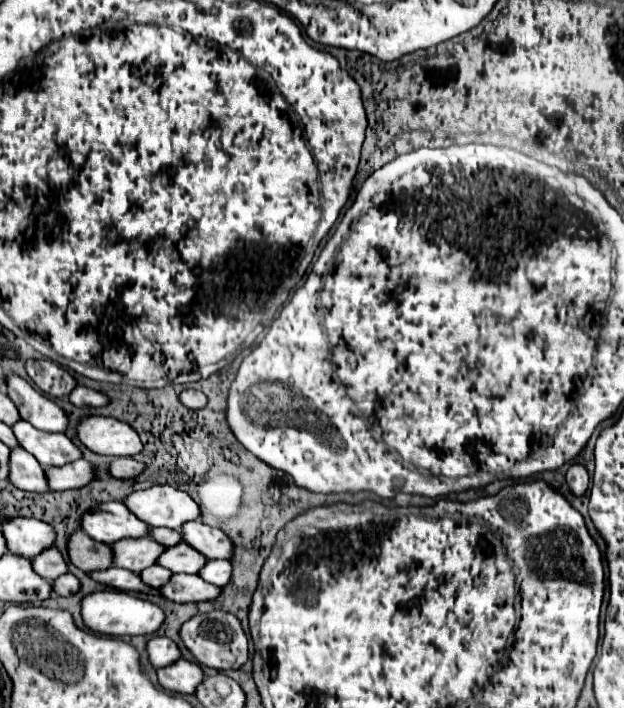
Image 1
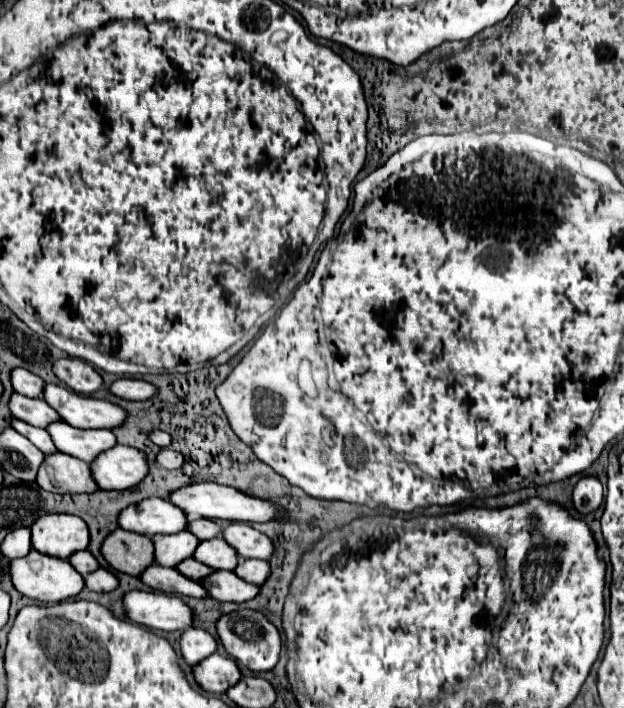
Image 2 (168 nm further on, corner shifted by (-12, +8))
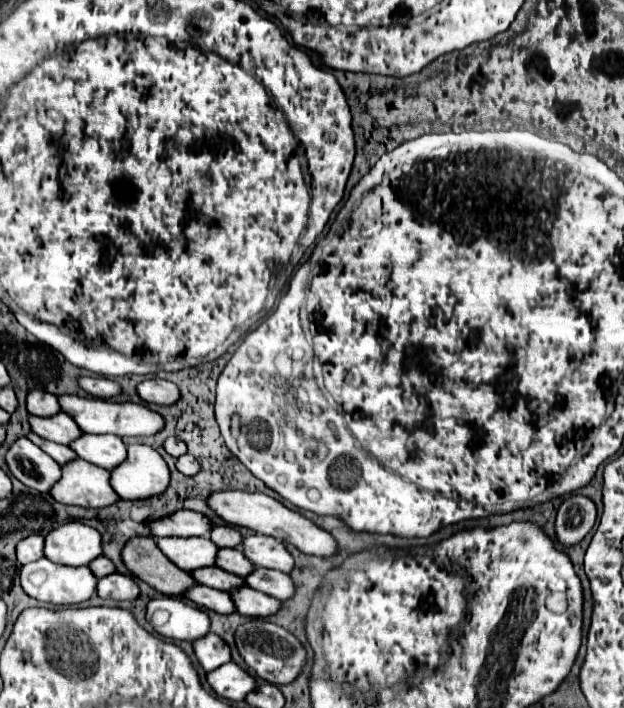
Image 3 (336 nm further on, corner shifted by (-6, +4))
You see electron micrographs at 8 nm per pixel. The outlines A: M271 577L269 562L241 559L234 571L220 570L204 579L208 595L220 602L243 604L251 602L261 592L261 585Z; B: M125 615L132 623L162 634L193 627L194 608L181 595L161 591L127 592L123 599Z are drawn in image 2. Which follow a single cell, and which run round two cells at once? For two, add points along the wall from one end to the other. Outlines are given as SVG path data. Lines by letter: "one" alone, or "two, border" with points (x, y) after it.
A: two, border (234, 571), (239, 577), (260, 586)
B: one

